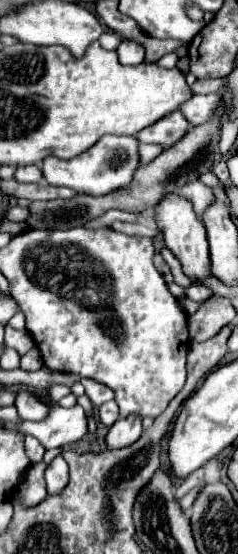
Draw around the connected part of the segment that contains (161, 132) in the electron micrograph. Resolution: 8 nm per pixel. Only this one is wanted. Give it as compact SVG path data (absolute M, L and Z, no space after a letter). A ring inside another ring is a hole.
M175 110L173 114L167 114L165 118L161 118L161 122L153 122L153 126L147 126L145 130L141 130L137 138L141 144L153 142L153 144L161 144L169 148L177 140L181 140L187 130L189 130L189 122L179 110Z

